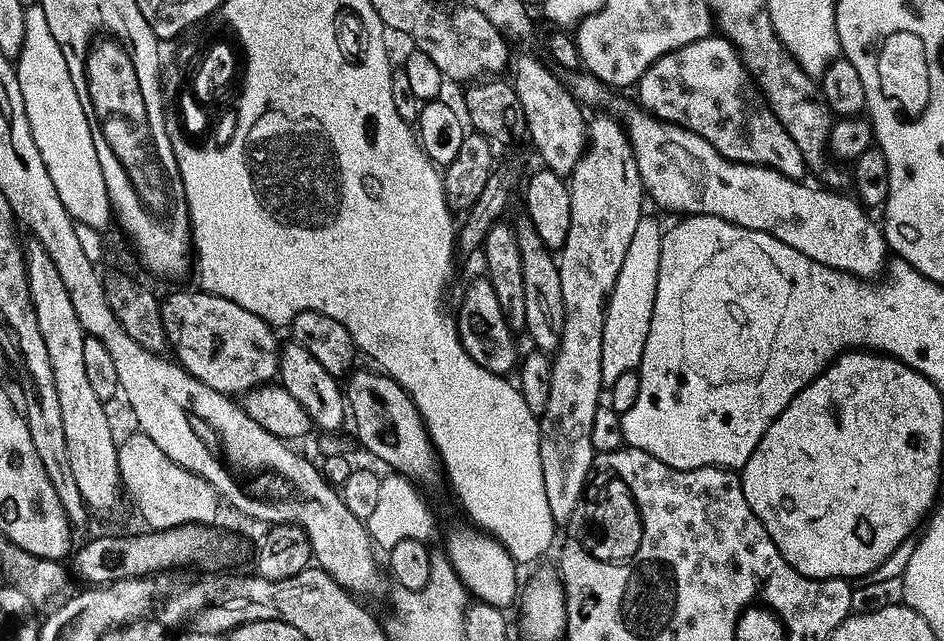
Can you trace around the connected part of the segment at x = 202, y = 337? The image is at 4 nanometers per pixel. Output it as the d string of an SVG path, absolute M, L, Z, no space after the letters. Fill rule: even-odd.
M195 290L196 292L176 292L168 301L163 301L162 317L164 320L164 329L168 331L168 342L171 351L176 351L175 359L178 361L181 368L185 368L190 375L201 384L205 384L207 388L213 388L216 392L225 394L233 394L232 392L240 392L239 394L247 394L254 388L261 386L268 386L277 379L280 370L280 352L278 351L278 344L276 348L276 336L272 333L272 328L267 323L269 322L263 316L255 316L250 310L246 310L242 306L238 306L234 302L230 302L221 296L213 296L211 292L203 290Z

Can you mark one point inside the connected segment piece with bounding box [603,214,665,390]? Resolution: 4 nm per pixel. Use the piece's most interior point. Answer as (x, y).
(629, 313)

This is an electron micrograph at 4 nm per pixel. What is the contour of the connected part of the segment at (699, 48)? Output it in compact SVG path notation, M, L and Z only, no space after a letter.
M709 38L676 52L667 52L645 72L639 80L638 90L639 107L649 116L701 136L733 164L756 164L759 168L781 172L788 180L800 182L805 179L802 150L798 150L794 138L786 134L753 73L748 71L740 53L728 40Z

